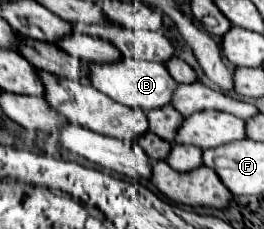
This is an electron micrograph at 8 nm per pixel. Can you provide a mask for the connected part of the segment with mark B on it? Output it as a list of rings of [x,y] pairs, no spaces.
[[[121,58],[117,62],[87,62],[85,76],[95,90],[107,94],[119,104],[137,106],[141,110],[151,110],[169,104],[169,94],[173,94],[173,86],[177,86],[177,82],[169,76],[163,64],[135,58]]]

